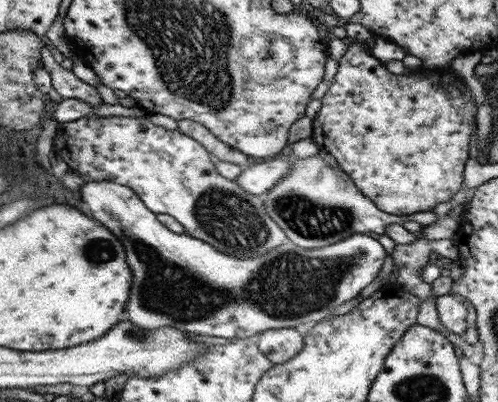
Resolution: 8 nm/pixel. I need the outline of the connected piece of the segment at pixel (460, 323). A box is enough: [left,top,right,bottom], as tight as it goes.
[435,293,468,340]

